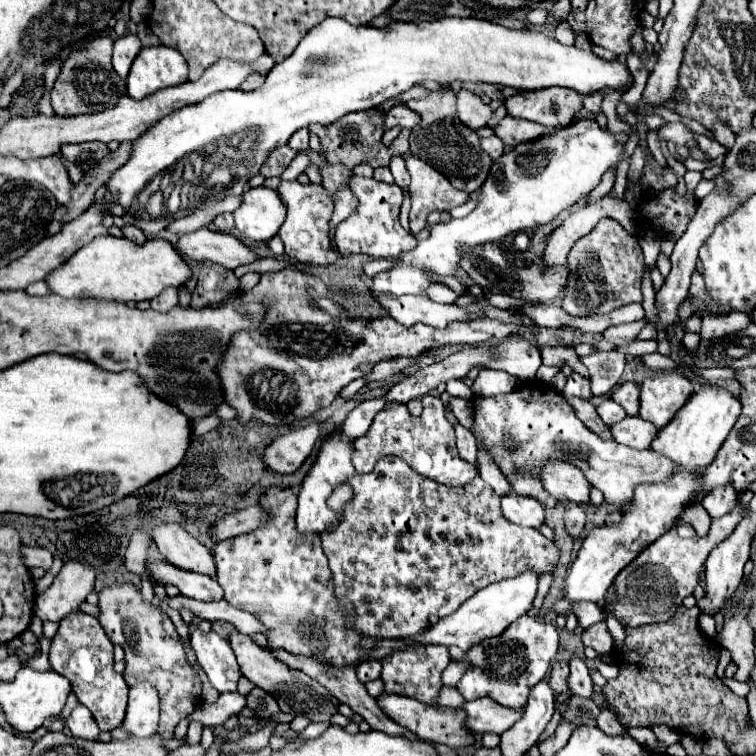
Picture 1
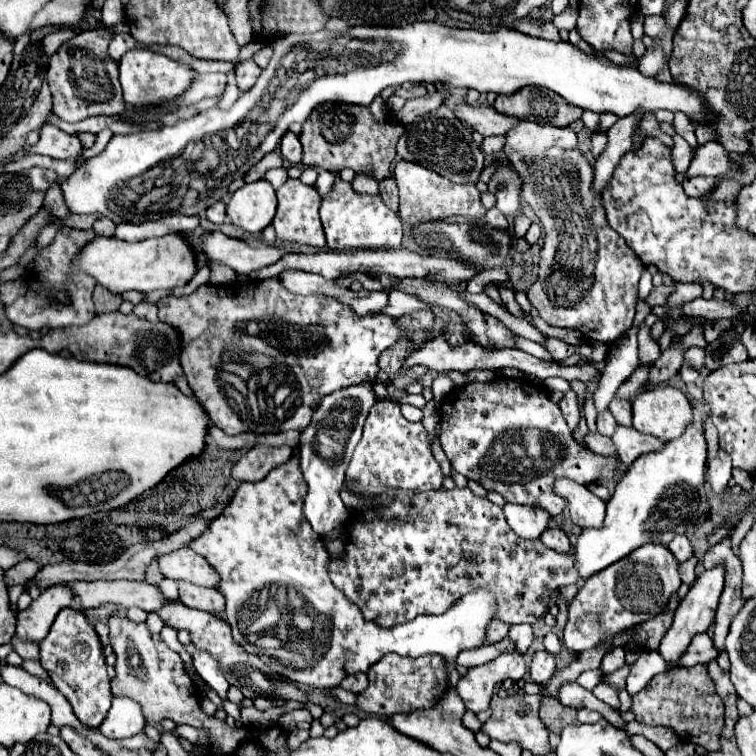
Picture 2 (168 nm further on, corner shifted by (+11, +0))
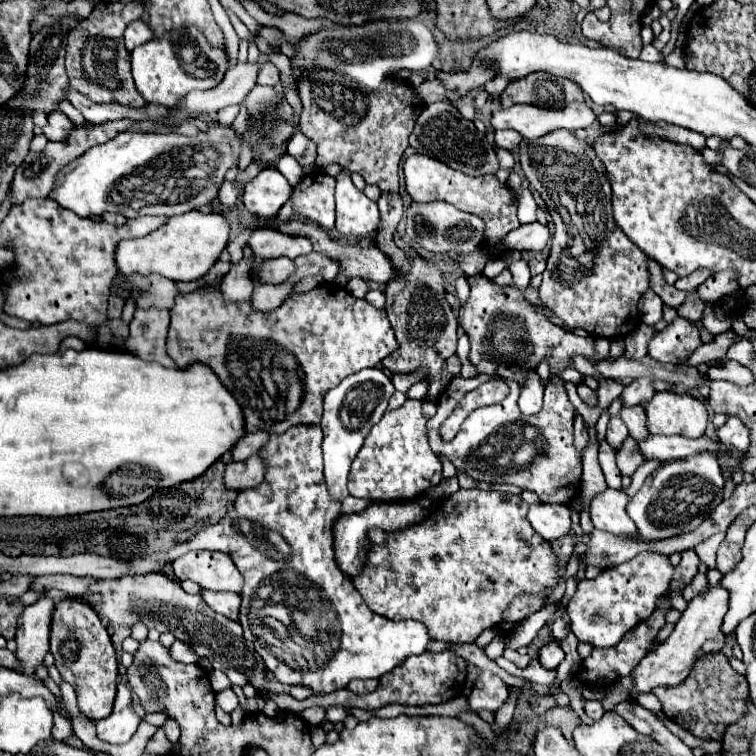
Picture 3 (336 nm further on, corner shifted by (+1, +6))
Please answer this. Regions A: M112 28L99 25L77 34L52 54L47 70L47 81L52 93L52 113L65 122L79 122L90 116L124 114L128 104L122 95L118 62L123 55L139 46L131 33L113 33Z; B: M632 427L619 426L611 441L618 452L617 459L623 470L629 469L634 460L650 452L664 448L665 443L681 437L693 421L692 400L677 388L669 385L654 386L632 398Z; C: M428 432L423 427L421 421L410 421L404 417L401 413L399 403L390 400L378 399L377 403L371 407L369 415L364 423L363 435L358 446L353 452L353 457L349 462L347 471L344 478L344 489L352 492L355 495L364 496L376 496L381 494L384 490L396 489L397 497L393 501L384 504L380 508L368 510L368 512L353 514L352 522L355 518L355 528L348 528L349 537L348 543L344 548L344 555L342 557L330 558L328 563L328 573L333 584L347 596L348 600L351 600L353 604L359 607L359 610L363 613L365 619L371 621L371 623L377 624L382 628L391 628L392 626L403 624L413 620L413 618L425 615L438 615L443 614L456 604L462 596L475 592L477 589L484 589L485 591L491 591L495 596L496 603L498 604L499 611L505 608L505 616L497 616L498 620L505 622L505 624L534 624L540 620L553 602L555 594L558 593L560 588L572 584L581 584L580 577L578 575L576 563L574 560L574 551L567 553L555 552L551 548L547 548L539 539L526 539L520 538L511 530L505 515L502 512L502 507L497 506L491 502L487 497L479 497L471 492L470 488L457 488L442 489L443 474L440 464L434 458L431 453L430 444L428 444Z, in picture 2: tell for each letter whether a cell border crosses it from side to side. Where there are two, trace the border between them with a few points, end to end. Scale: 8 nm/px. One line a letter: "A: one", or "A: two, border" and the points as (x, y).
A: two, border (114, 34), (109, 40), (107, 50), (108, 54), (117, 63)
B: two, border (632, 427), (641, 432), (659, 437), (665, 442)
C: two, border (441, 488), (438, 487), (427, 491), (396, 489)

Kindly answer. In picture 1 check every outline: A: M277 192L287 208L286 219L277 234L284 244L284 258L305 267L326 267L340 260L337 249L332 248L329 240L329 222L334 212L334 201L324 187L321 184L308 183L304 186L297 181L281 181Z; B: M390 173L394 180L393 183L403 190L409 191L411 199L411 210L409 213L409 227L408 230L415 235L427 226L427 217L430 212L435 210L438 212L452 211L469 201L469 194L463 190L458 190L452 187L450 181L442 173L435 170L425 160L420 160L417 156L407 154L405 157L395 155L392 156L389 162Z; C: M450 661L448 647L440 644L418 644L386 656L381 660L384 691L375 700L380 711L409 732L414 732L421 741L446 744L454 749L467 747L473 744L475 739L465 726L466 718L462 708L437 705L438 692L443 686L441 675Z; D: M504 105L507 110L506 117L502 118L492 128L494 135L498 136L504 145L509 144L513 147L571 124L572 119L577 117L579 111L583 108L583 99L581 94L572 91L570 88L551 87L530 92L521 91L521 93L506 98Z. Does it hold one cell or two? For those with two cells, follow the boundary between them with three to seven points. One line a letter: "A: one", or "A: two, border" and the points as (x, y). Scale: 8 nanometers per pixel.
A: one
B: two, border (405, 157), (405, 167), (410, 176), (408, 189)
C: two, border (383, 692), (407, 695), (430, 706), (436, 705)
D: two, border (507, 115), (540, 123), (548, 131)

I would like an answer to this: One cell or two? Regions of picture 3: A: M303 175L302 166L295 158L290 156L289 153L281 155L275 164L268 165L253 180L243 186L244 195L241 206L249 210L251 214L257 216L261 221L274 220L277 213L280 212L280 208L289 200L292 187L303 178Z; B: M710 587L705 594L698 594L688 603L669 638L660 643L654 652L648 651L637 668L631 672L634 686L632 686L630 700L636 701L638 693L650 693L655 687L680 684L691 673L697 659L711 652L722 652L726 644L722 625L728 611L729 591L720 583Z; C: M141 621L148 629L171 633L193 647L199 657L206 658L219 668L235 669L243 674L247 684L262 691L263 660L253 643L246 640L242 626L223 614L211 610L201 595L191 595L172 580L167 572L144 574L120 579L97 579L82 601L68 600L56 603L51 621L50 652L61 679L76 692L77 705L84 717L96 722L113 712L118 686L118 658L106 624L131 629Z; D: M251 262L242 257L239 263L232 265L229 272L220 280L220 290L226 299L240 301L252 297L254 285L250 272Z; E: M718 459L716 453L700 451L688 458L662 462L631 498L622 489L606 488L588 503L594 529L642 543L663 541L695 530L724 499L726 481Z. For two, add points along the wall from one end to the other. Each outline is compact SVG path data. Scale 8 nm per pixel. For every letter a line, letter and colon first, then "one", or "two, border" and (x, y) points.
A: two, border (275, 164), (275, 167), (291, 187)
B: one
C: two, border (81, 601), (89, 604), (105, 624)
D: one
E: two, border (630, 498), (625, 506), (625, 511), (634, 523), (635, 530), (630, 535), (624, 537)

